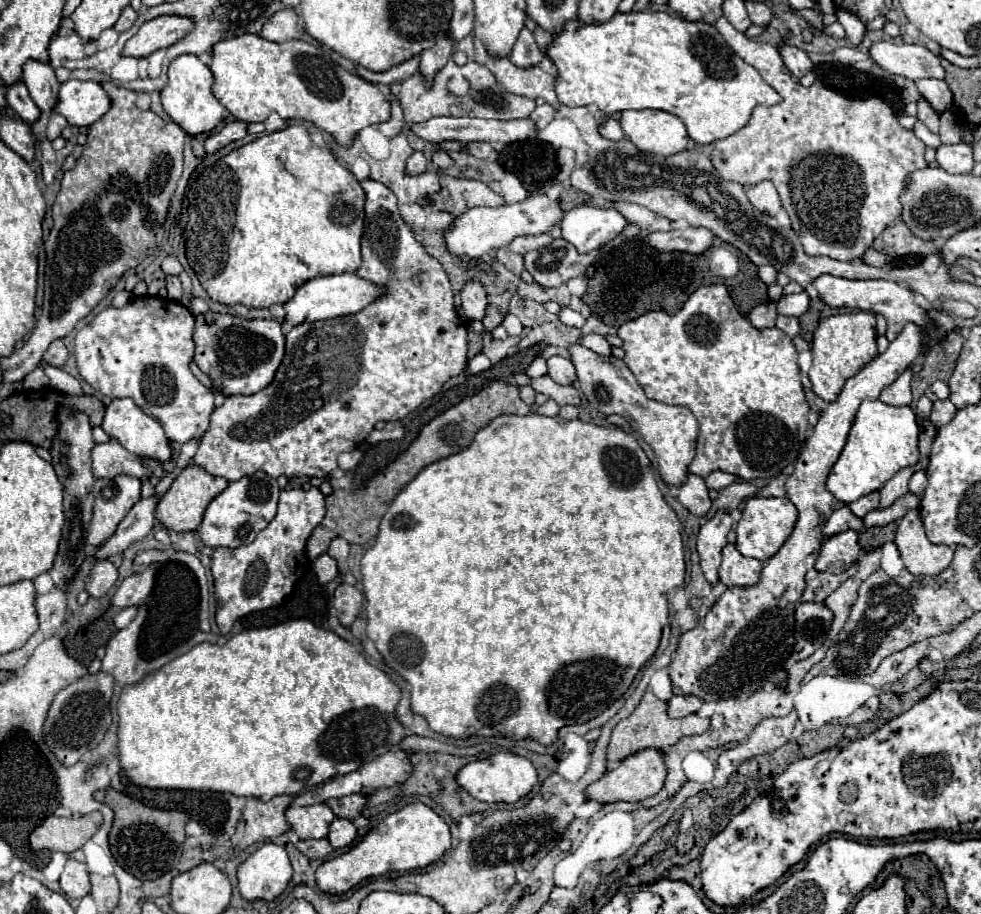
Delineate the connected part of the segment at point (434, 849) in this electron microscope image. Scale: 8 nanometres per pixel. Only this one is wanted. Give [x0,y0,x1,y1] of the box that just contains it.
[316,802,450,894]

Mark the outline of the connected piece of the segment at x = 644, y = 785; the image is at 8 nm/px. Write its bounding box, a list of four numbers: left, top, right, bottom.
[586,748,666,804]

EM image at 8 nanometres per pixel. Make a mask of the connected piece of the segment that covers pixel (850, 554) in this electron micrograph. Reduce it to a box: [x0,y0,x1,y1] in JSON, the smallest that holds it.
[816,530,860,574]

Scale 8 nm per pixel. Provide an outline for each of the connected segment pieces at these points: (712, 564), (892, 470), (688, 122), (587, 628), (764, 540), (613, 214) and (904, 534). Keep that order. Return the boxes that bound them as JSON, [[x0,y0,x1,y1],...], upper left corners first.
[[698,510,732,584],[826,400,918,504],[546,12,782,144],[362,412,686,746],[736,498,798,560],[560,206,626,254],[894,508,954,576]]

